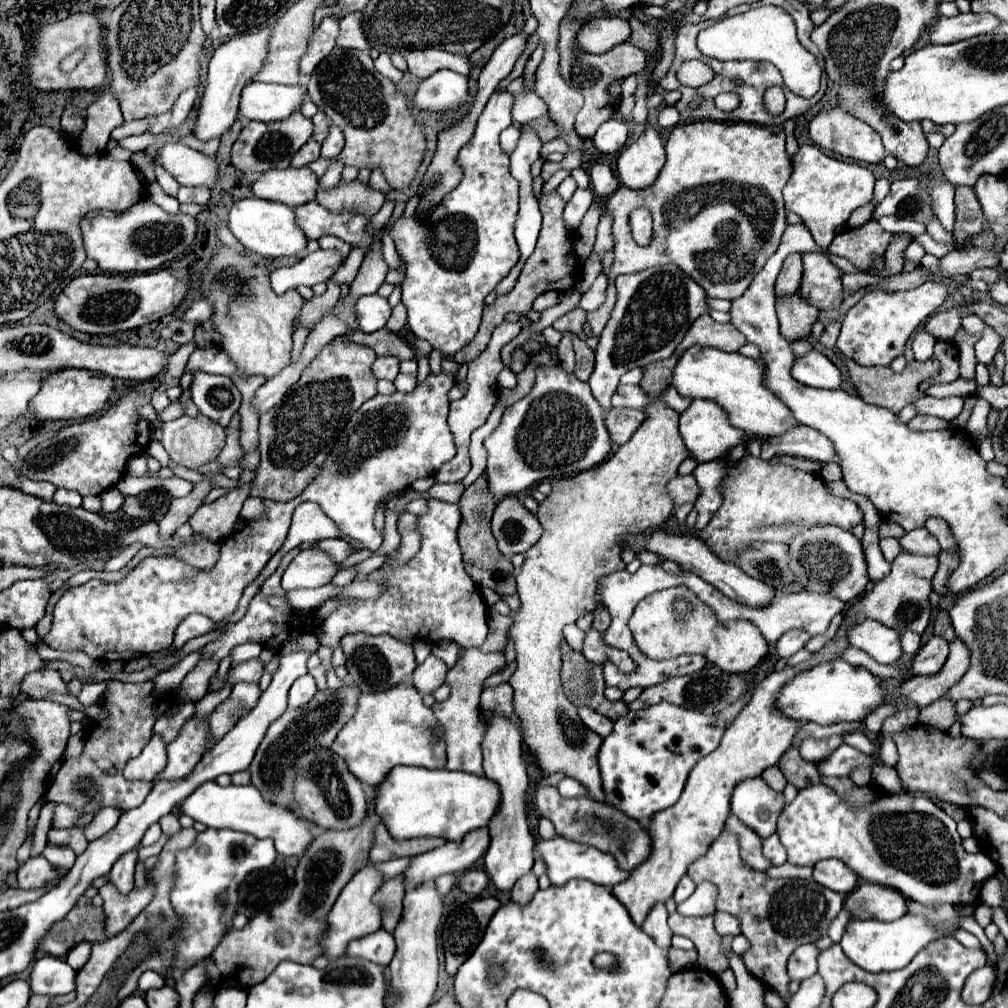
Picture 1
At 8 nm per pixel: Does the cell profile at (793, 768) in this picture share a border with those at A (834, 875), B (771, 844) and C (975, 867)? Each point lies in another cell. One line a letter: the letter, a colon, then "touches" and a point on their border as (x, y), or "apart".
A: apart
B: apart
C: touches (809, 785)

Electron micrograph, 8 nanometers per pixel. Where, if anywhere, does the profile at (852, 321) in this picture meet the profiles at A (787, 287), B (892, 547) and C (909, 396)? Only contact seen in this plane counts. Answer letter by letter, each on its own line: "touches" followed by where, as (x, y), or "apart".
A: apart
B: apart
C: touches (858, 362)

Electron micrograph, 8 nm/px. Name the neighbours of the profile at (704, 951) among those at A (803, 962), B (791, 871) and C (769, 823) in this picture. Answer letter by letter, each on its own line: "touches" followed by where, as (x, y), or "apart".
A: apart
B: apart
C: apart

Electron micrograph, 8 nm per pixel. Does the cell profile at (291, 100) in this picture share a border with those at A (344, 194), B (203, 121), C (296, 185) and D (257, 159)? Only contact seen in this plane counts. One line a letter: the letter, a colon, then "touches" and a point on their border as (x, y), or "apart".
A: apart
B: touches (240, 100)
C: apart
D: touches (272, 121)

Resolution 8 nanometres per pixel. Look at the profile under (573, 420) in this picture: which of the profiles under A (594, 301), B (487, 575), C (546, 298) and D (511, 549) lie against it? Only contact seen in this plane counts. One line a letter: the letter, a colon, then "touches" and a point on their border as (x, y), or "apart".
A: apart
B: touches (489, 487)
C: apart
D: touches (508, 496)

